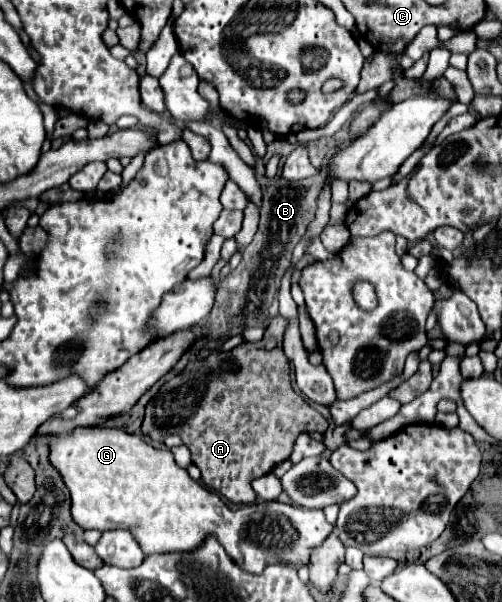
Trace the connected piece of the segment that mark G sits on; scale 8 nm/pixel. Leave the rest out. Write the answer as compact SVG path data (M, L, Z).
M77 426L67 434L55 434L49 442L49 462L61 474L65 486L71 492L71 516L81 528L95 530L111 530L111 526L127 528L135 534L135 540L143 548L145 554L165 554L165 552L183 552L195 550L199 542L207 534L215 534L223 544L227 554L243 566L243 570L251 574L263 572L269 564L285 564L299 568L301 564L309 564L309 554L319 542L327 538L325 530L319 534L317 530L309 530L309 522L317 520L325 526L323 510L299 508L285 502L255 502L251 506L231 510L227 504L211 490L207 490L201 482L195 482L185 468L177 466L173 452L167 448L155 448L151 444L129 444L133 442L133 434L119 428L99 428L99 426Z

